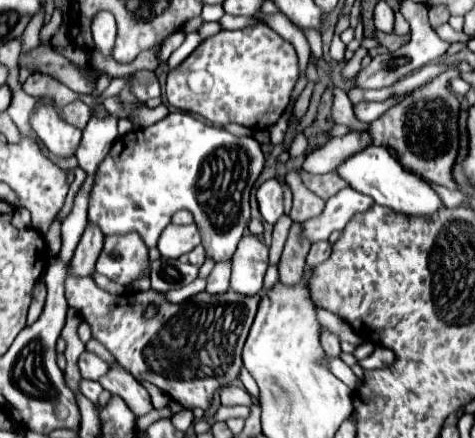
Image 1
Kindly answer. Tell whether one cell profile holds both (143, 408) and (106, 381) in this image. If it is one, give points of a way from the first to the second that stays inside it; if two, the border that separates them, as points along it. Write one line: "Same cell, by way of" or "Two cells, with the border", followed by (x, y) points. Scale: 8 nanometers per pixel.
Same cell, by way of (125, 394)

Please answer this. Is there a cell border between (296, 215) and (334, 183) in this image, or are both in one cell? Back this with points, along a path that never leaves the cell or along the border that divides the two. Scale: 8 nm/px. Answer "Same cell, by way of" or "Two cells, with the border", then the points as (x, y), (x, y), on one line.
Two cells, with the border (302, 171), (301, 179), (303, 180), (305, 187), (307, 187), (309, 191), (315, 193), (315, 195), (318, 195), (321, 199), (326, 200)

